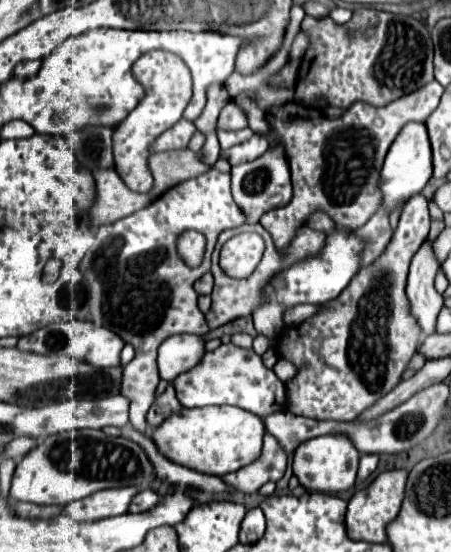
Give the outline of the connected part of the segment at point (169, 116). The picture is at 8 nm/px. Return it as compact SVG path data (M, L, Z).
M149 51L133 63L133 77L145 89L145 97L131 112L131 115L117 125L113 131L113 155L115 171L133 191L145 193L153 187L154 179L149 171L151 145L163 131L177 123L189 103L189 79L187 65L169 51Z

